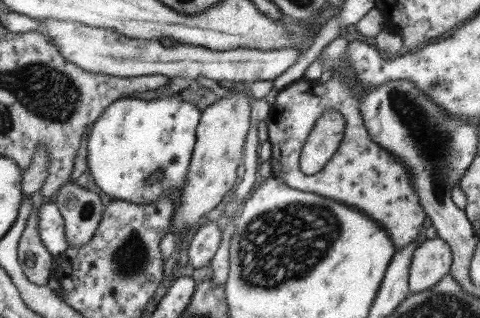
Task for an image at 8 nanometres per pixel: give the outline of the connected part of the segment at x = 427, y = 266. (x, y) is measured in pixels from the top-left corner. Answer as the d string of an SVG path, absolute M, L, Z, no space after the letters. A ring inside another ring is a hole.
M439 237L422 238L412 250L408 268L409 293L419 293L432 288L450 272L452 252L449 245Z

